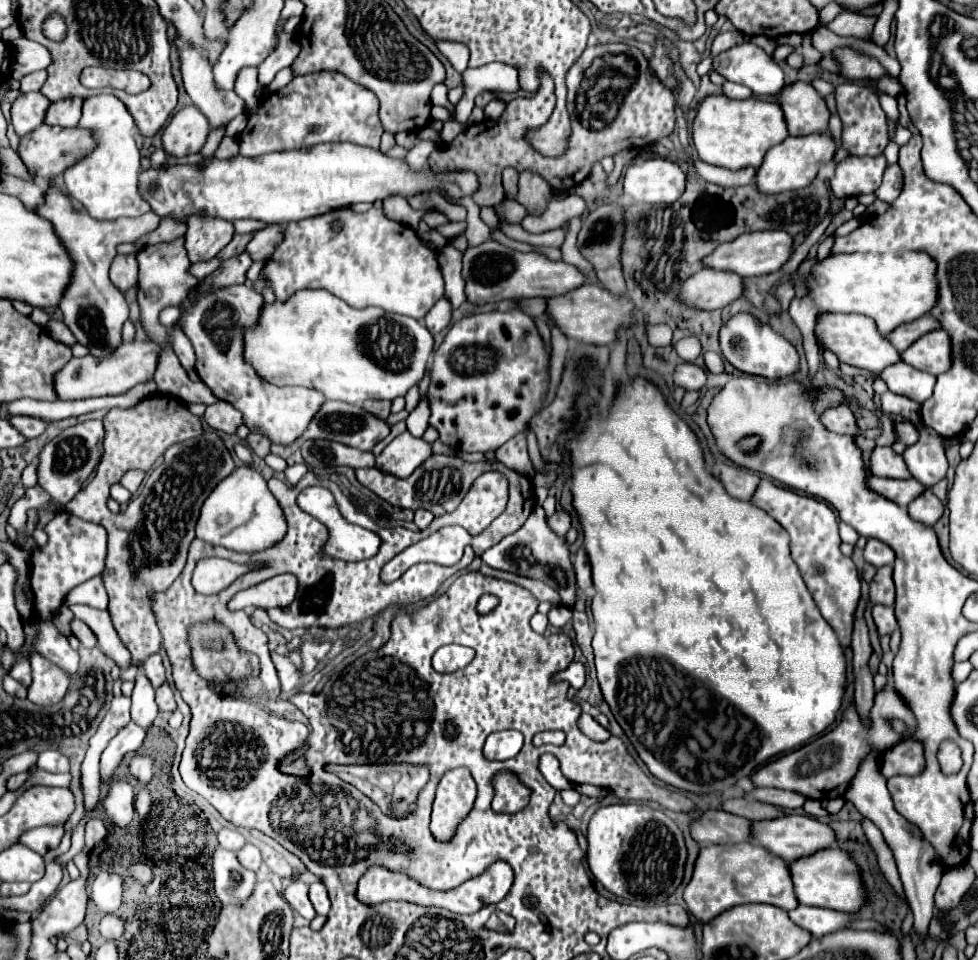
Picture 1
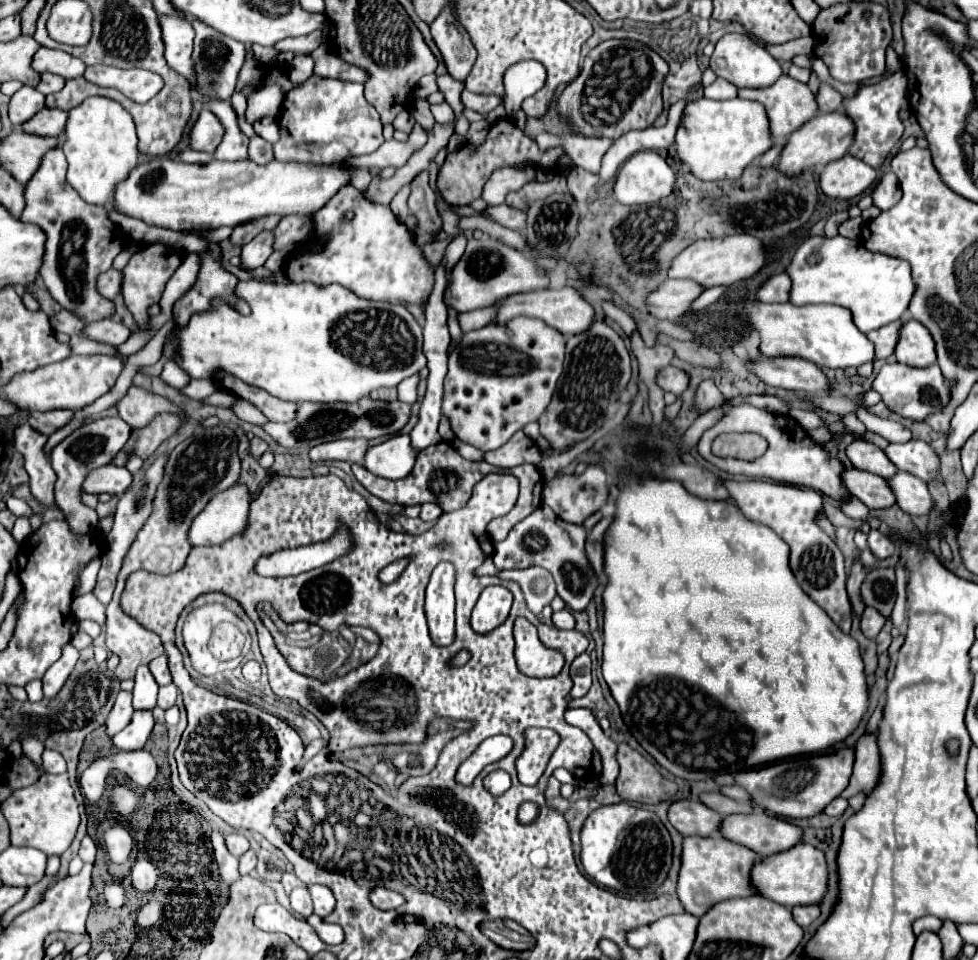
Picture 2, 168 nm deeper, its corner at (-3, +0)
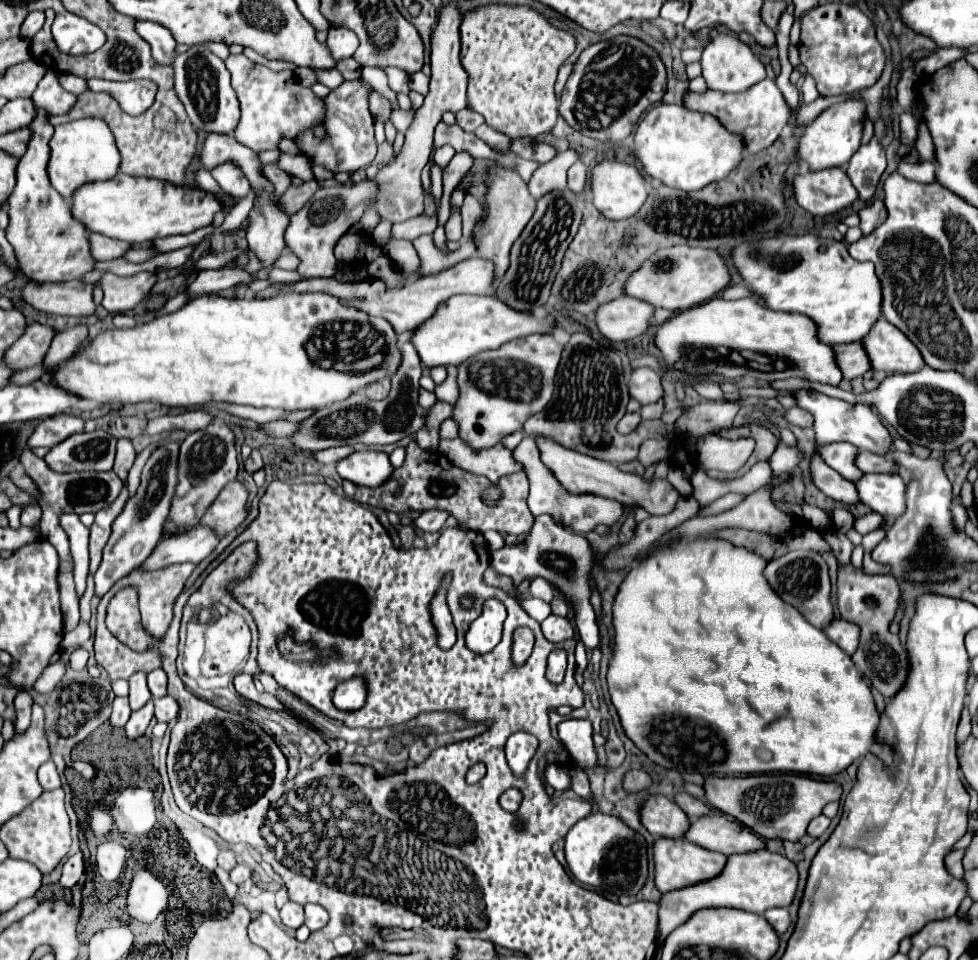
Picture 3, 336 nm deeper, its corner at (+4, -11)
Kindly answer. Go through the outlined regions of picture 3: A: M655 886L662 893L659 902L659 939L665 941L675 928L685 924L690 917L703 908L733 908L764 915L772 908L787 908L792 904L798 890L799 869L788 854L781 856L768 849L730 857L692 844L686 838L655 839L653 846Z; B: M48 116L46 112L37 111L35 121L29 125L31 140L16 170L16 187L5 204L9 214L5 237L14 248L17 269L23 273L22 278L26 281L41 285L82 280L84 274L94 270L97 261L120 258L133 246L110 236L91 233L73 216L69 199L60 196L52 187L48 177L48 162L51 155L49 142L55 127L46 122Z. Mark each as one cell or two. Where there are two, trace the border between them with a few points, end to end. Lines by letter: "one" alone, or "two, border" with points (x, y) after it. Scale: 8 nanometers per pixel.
A: two, border (728, 857), (723, 869), (715, 878), (662, 894)
B: two, border (91, 233), (89, 236), (91, 254), (97, 260)

